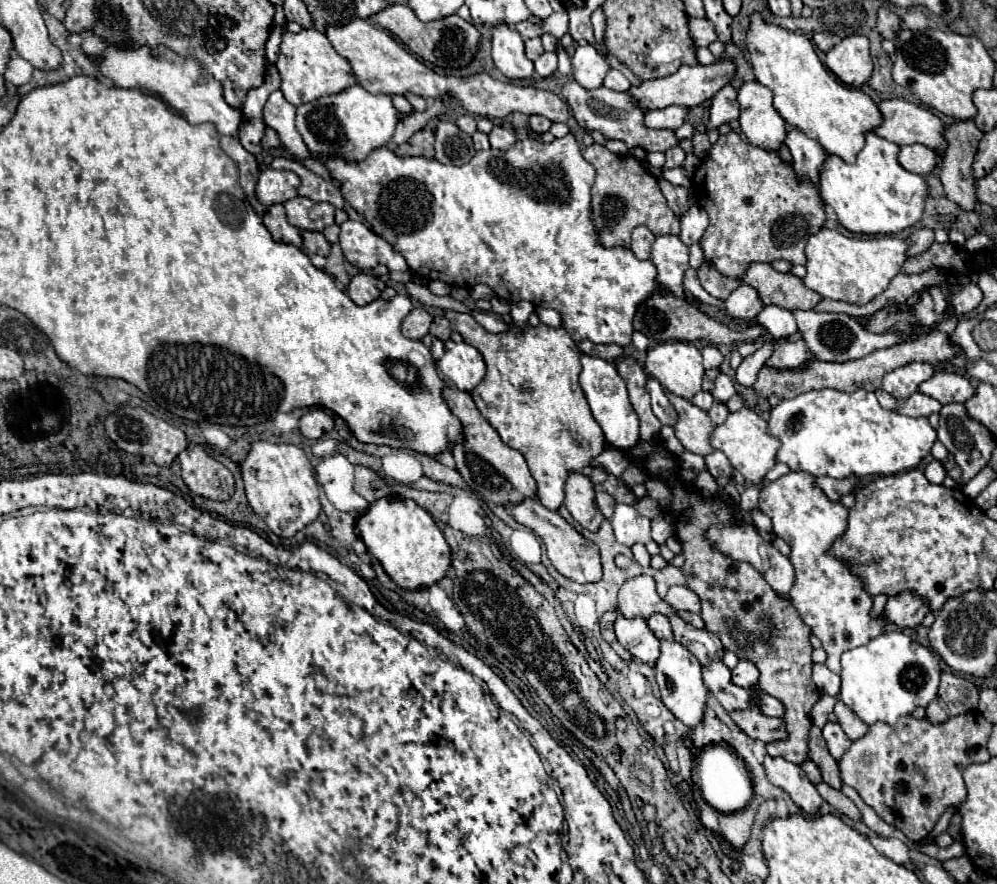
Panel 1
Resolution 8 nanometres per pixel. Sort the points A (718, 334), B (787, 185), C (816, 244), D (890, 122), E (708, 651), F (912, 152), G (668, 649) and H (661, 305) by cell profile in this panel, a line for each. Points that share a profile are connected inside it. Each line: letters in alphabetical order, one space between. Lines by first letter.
A H
B
C
D
E
F
G

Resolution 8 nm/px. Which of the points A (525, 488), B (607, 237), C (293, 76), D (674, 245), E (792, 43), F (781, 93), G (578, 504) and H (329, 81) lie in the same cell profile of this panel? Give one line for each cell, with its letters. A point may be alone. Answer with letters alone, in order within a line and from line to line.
A
B
C H
D
E F
G

